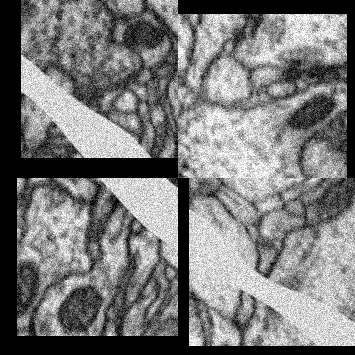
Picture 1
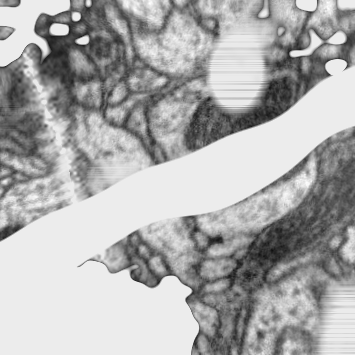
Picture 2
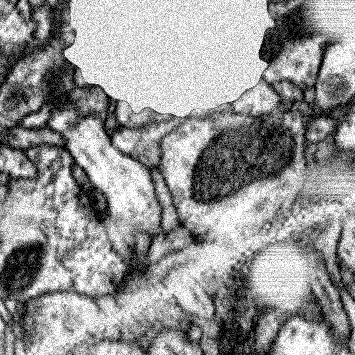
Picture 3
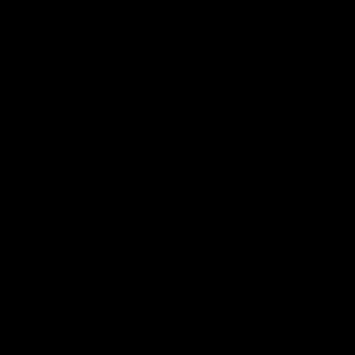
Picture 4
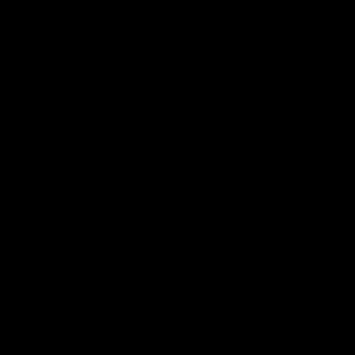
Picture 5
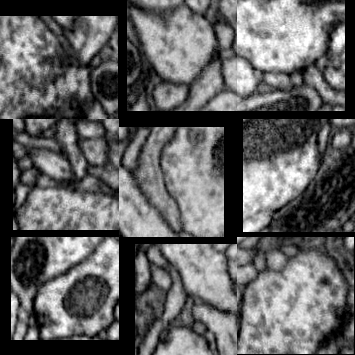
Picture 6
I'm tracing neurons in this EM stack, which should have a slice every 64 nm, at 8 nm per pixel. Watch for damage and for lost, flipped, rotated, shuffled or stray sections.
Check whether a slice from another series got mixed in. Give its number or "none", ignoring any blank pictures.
none

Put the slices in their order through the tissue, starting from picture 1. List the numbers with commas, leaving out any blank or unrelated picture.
1, 6, 2, 3

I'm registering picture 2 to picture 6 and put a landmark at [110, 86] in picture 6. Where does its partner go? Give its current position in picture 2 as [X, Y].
[101, 50]

